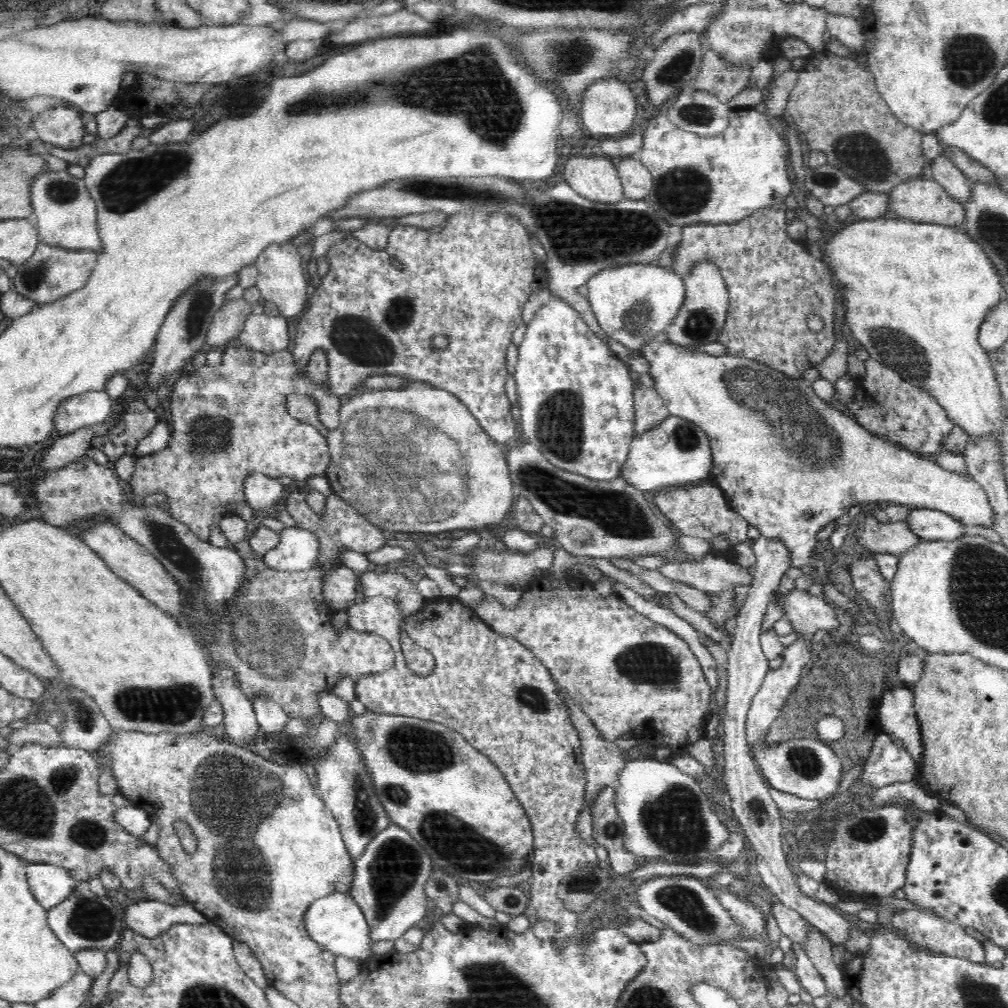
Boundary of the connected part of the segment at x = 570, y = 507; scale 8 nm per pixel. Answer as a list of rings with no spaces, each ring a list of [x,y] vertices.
[[[532,442],[511,443],[507,463],[516,496],[528,500],[540,518],[548,522],[548,526],[554,530],[558,546],[562,546],[566,552],[586,558],[609,559],[662,554],[664,558],[668,558],[668,562],[692,562],[690,556],[676,550],[676,536],[672,534],[672,530],[652,512],[652,508],[646,504],[644,494],[640,494],[641,490],[636,490],[626,479],[619,477],[598,482],[596,479],[586,479],[585,476],[565,471],[554,466]]]

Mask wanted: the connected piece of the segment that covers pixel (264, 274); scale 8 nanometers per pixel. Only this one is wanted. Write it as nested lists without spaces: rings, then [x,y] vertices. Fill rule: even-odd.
[[[291,242],[269,244],[255,260],[258,275],[255,286],[266,302],[273,303],[280,315],[287,320],[293,321],[305,312],[308,280],[302,269],[302,258],[298,253],[298,247]]]

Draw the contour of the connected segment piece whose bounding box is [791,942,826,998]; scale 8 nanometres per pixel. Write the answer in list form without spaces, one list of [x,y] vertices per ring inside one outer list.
[[[792,942],[792,952],[795,973],[803,988],[813,998],[820,998],[826,995],[826,983],[822,975],[816,970],[814,963],[810,960],[807,952],[800,943]]]

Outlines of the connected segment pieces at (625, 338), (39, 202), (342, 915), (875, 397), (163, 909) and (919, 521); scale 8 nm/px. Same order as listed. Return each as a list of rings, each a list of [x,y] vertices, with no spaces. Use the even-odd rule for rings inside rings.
[[[654,262],[617,265],[601,269],[588,279],[586,286],[588,287],[588,303],[604,333],[634,351],[640,350],[646,342],[659,338],[666,332],[674,323],[676,315],[682,310],[686,298],[684,279],[679,273],[670,266],[664,267]]]
[[[44,171],[29,180],[29,200],[33,208],[32,219],[42,243],[81,251],[102,249],[99,235],[98,208],[88,192],[84,179],[70,175],[68,171]]]
[[[335,892],[315,900],[308,908],[304,925],[307,926],[308,935],[316,943],[336,956],[354,957],[365,962],[374,954],[371,947],[373,942],[370,938],[370,929],[363,910],[350,892]]]
[[[869,358],[866,362],[864,380],[856,386],[853,401],[846,407],[852,418],[860,427],[864,426],[870,433],[880,434],[888,438],[888,442],[902,444],[913,453],[936,454],[942,452],[942,442],[954,428],[954,421],[947,415],[946,409],[919,385],[904,380],[903,376],[893,372],[886,366]],[[864,392],[866,400],[860,398]],[[872,414],[872,416],[868,416]]]
[[[146,899],[145,901],[125,904],[124,908],[126,928],[146,938],[156,938],[156,936],[160,936],[162,932],[168,930],[174,924],[204,925],[209,922],[204,914],[197,912],[188,902],[185,902],[183,905],[174,906],[164,902],[158,902],[157,900]]]
[[[931,508],[913,509],[907,516],[908,528],[922,540],[956,540],[967,533],[962,523]]]

